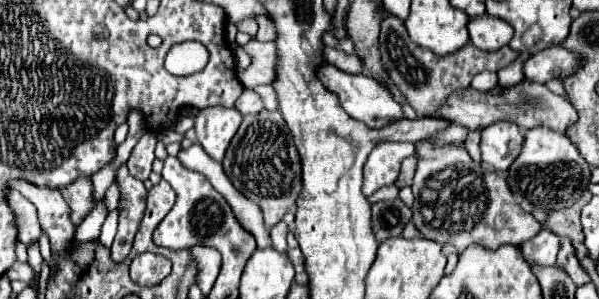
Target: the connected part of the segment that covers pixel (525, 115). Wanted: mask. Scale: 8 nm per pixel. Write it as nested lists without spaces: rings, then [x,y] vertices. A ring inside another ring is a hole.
[[[524,80],[524,82],[516,84],[516,86],[506,88],[504,94],[500,94],[500,96],[492,96],[488,92],[478,92],[474,88],[452,94],[448,104],[442,106],[442,110],[438,110],[438,114],[434,114],[434,116],[436,118],[438,116],[446,118],[446,120],[450,120],[454,124],[468,126],[470,130],[476,130],[480,126],[486,128],[486,126],[490,126],[494,122],[500,122],[500,120],[510,120],[510,122],[516,122],[522,130],[530,130],[530,128],[536,128],[536,126],[546,126],[546,128],[564,132],[566,126],[574,124],[578,114],[572,108],[572,104],[568,102],[568,98],[550,92],[544,84]]]

